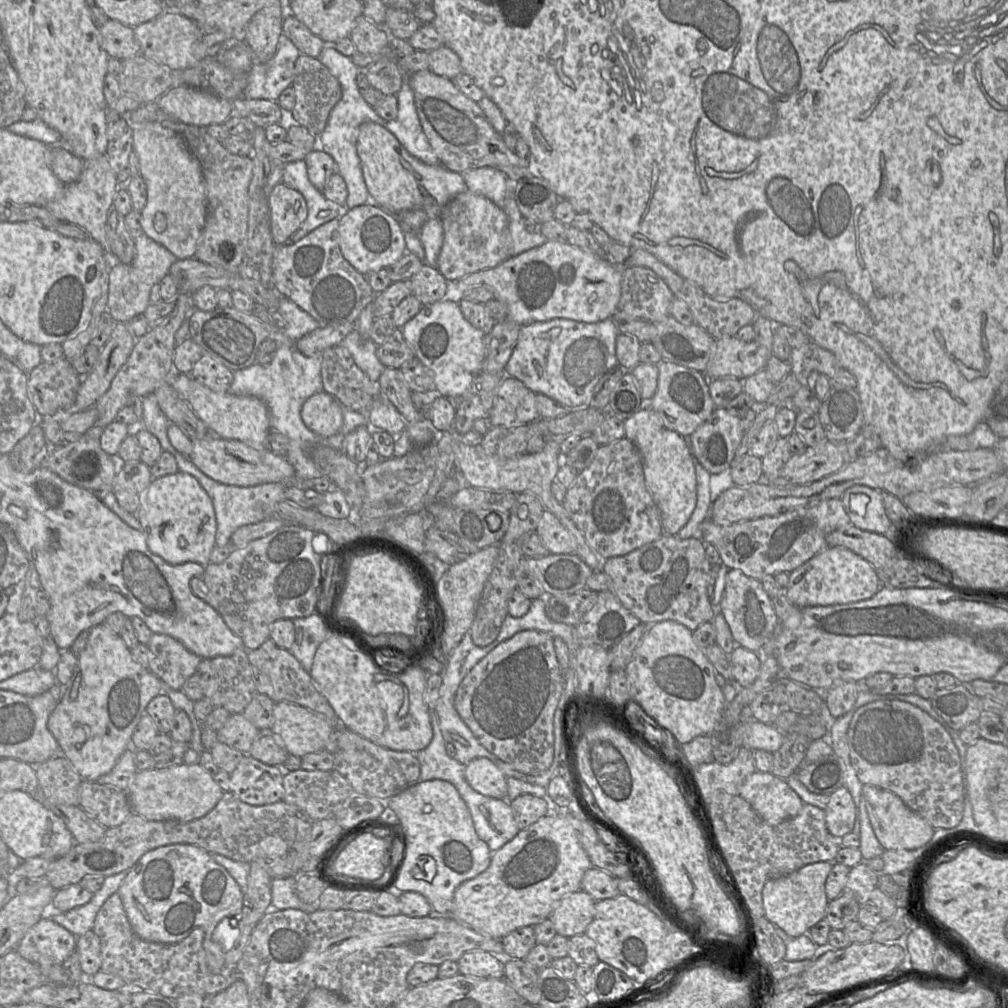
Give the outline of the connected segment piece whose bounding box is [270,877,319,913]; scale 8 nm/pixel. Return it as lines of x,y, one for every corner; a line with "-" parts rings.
296,877
273,878
271,880
271,909
297,909
312,913
319,909
317,902
304,903
296,894

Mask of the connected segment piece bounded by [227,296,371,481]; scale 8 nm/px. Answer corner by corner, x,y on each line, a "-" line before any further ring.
285,296
280,300
278,311
284,318
285,326
279,332
276,332
276,335
270,336
275,338
277,342
276,351
269,353
272,358
271,362
267,365
255,362
248,368
233,371
233,381
227,392
237,396
254,396
266,404
271,430
279,431
289,438
286,459
295,469
294,481
319,478
323,474
310,456
311,449
323,445
342,450
344,437
348,433
362,425
371,428
371,424
367,412
354,411
341,404
343,425
338,433
323,437
306,427
301,418
302,405
310,396
323,391
321,377
322,353
304,355
298,350
296,343
304,335
321,327
321,324

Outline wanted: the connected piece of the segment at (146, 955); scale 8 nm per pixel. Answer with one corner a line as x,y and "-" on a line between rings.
117,892
110,895
96,914
92,931
100,940
102,971
121,977
126,990
143,990
177,999
183,994
198,993
211,997
238,979
236,966
211,972
203,948
204,930
193,929
177,943
157,943
138,937
133,931

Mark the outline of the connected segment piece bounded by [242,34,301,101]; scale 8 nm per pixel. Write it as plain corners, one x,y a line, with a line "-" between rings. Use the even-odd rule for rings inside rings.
281,34
277,50
268,62
256,62
254,55
254,64
242,97
277,101
282,91
292,85
294,65
300,54
291,40

